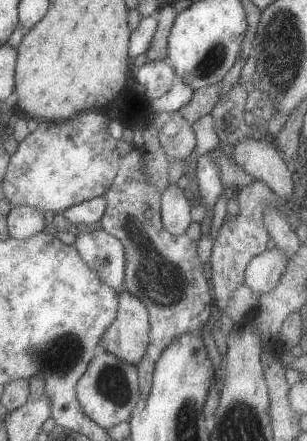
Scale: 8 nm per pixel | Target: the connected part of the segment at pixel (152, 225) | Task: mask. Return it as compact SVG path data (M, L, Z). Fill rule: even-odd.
M136 147L133 148L130 153L120 156L120 169L118 169L118 175L114 178L112 187L104 194L106 197L106 211L100 219L101 227L108 233L111 233L114 237L117 237L122 241L125 249L125 275L124 275L124 288L128 290L134 297L139 297L140 301L148 308L149 321L151 325L150 339L157 349L162 352L176 337L184 335L184 333L200 333L204 325L209 321L210 317L216 312L214 297L212 292L212 286L210 284L208 267L200 261L198 255L198 241L193 240L188 234L172 235L164 229L164 225L161 219L161 193L158 193L158 187L154 187L152 183L146 181L146 173L144 173L144 159L140 155L140 151Z

